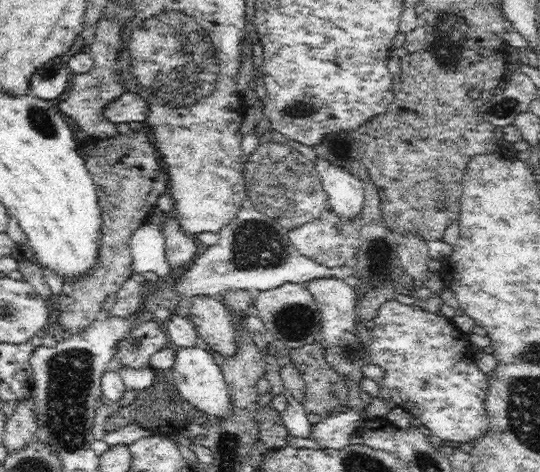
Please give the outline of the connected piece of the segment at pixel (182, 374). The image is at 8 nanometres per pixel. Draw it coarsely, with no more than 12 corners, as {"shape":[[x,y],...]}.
{"shape":[[175,347],[180,395],[196,409],[229,417],[222,367],[200,347]]}

